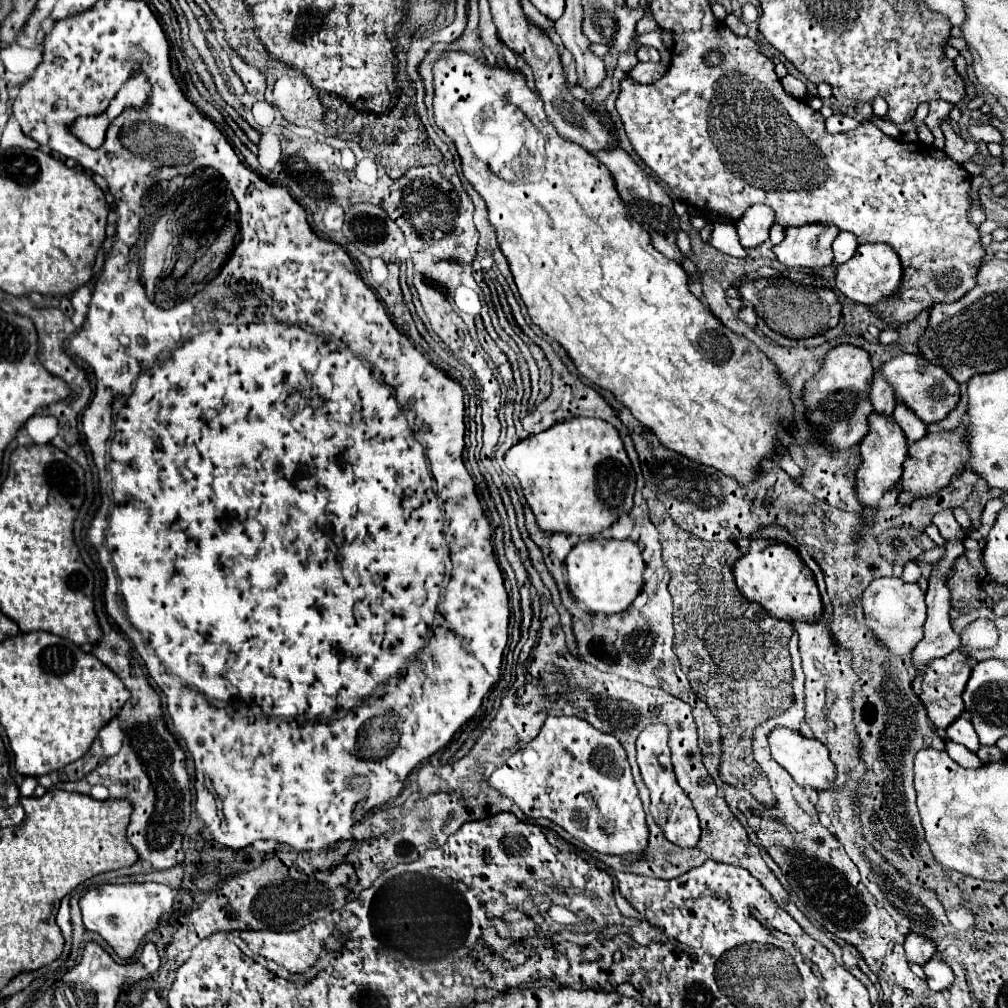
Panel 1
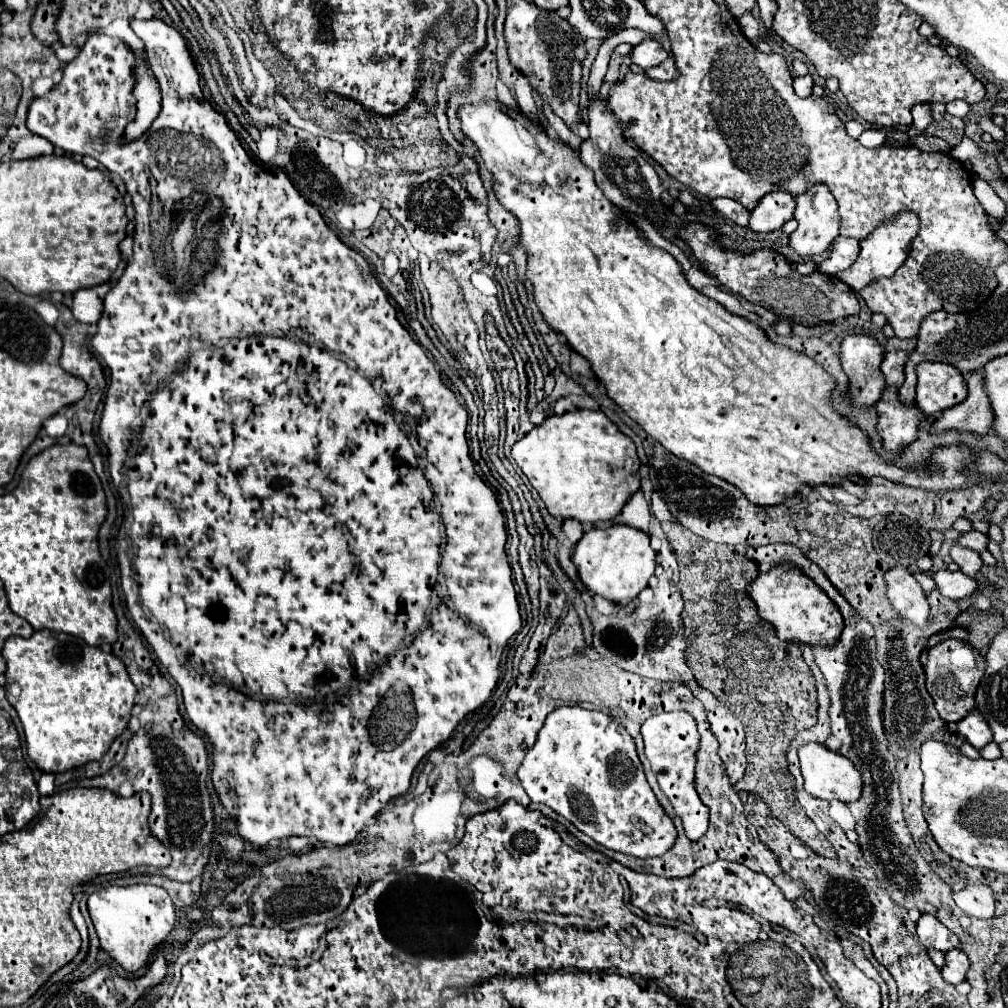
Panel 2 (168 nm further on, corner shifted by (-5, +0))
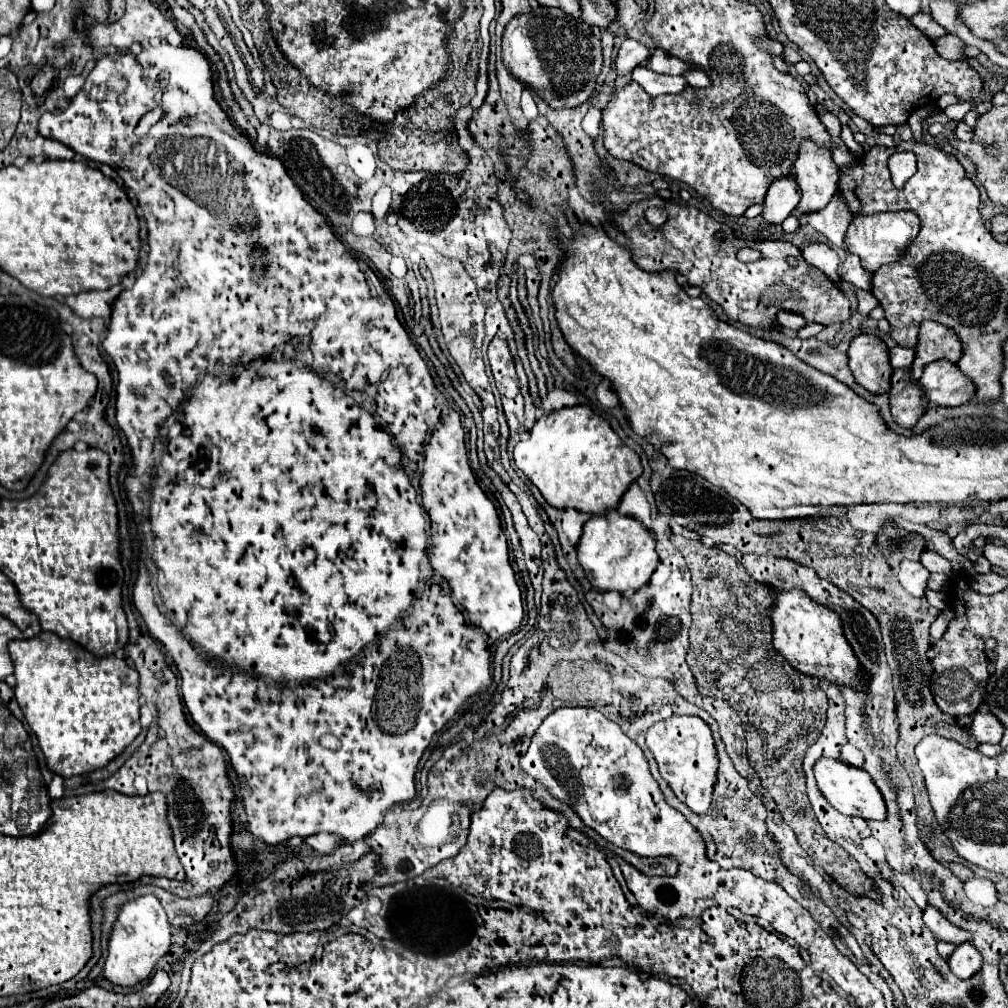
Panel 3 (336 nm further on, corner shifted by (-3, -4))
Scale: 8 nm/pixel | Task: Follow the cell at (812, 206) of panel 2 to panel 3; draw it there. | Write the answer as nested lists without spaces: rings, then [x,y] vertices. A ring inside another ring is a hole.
[[[805,142],[799,146],[799,160],[795,160],[795,178],[801,188],[801,202],[797,206],[797,216],[805,212],[815,212],[827,206],[827,202],[837,192],[839,170],[831,158],[827,146],[815,146],[815,142]]]

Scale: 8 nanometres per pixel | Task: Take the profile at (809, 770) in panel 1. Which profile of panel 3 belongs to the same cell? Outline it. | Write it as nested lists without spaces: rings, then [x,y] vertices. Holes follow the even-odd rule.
[[[821,758],[815,764],[815,778],[817,778],[817,786],[823,792],[823,796],[841,814],[859,816],[859,818],[865,818],[865,820],[883,820],[885,818],[887,806],[883,802],[883,796],[879,794],[879,788],[875,786],[875,782],[871,782],[871,776],[865,770],[853,768],[845,762],[839,762],[839,760]]]

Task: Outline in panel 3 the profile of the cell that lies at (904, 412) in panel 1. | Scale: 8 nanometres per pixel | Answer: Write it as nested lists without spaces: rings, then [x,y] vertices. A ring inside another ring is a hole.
[[[923,322],[919,332],[919,342],[915,346],[915,362],[911,366],[911,380],[919,380],[923,374],[923,368],[929,362],[935,360],[949,360],[957,362],[961,358],[961,342],[953,330],[947,330],[947,326],[939,322]]]

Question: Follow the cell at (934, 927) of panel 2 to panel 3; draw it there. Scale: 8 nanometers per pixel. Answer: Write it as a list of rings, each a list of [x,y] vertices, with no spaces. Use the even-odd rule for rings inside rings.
[[[935,906],[925,908],[923,920],[925,920],[927,928],[935,934],[937,940],[945,940],[945,942],[953,942],[953,944],[963,944],[963,942],[971,940],[971,932],[967,932],[963,928],[955,928]]]

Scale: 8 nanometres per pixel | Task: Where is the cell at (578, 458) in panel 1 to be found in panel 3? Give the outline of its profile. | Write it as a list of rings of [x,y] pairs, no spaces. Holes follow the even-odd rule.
[[[589,406],[561,408],[541,416],[529,430],[529,438],[519,442],[513,454],[517,468],[541,490],[551,506],[575,508],[587,514],[617,508],[625,490],[643,472],[639,456]]]

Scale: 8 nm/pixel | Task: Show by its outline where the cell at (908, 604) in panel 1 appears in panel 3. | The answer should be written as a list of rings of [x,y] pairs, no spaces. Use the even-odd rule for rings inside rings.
[[[901,560],[899,564],[899,582],[901,586],[911,594],[911,596],[923,596],[925,588],[927,588],[927,580],[929,580],[929,570],[921,564],[921,562],[913,562],[913,560]]]

